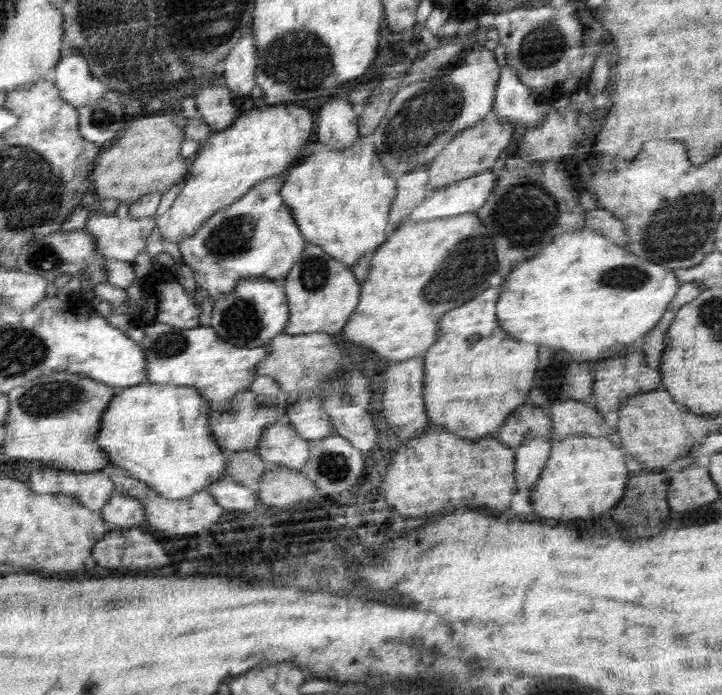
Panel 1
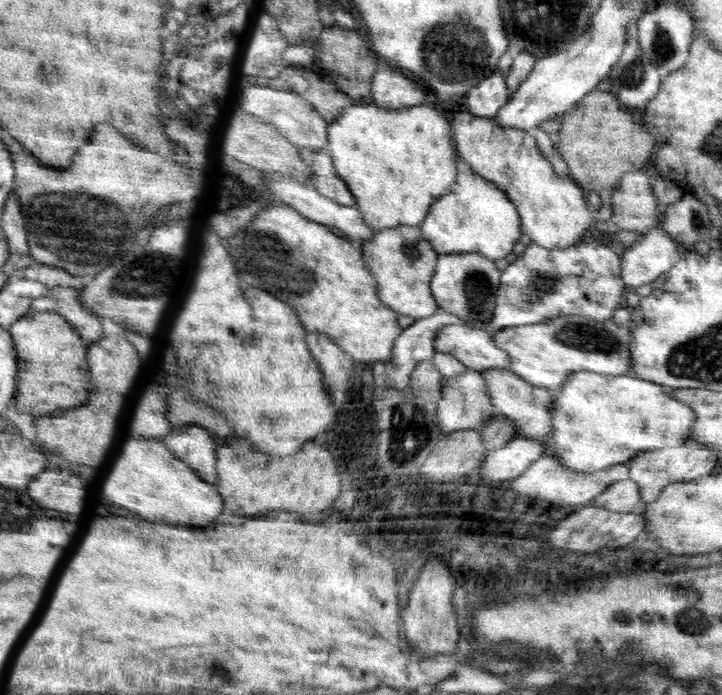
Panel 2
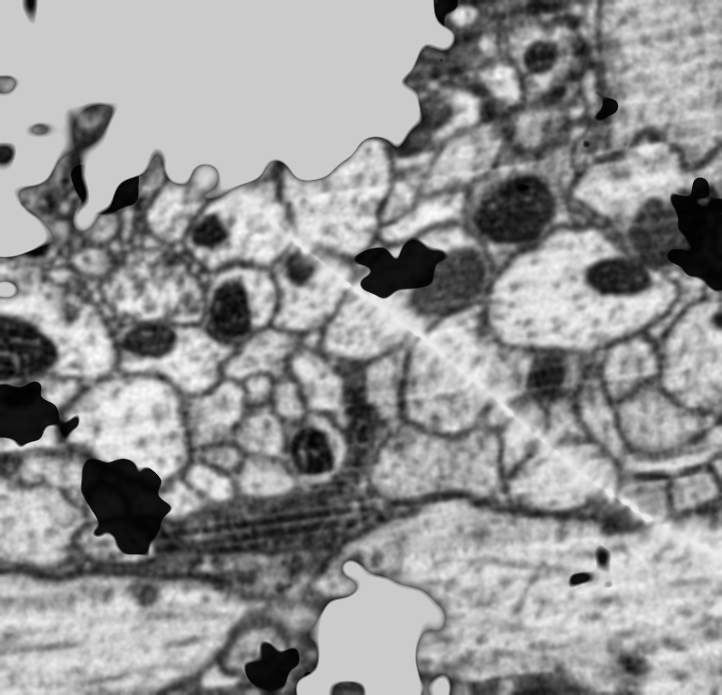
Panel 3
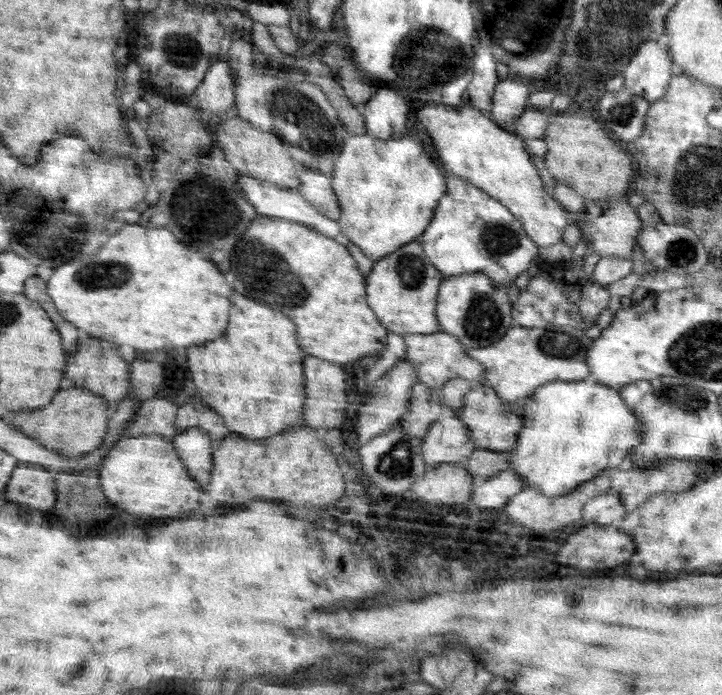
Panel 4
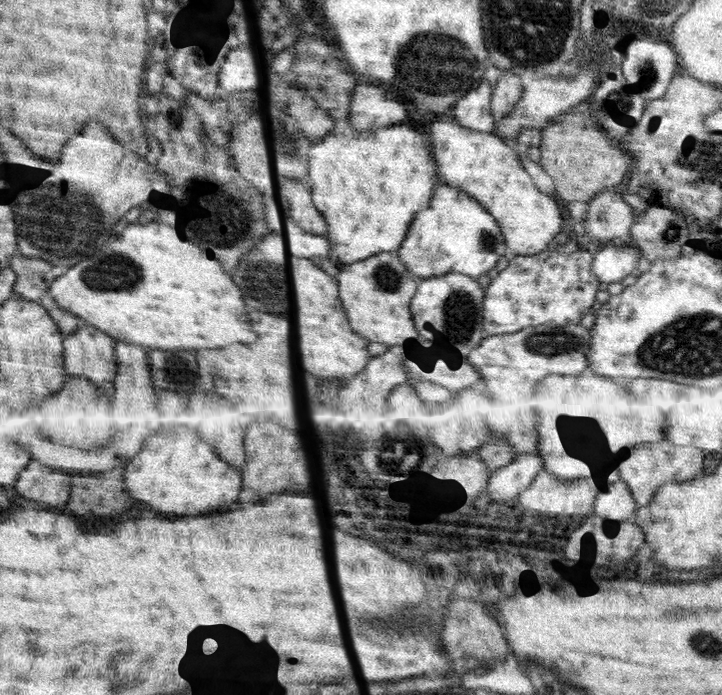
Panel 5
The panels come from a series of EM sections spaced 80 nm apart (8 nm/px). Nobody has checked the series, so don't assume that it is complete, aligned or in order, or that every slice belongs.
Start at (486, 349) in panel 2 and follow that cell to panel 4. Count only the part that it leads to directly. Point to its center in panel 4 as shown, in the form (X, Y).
(440, 358)

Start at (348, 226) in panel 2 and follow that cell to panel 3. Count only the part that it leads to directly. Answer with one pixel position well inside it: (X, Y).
(442, 208)

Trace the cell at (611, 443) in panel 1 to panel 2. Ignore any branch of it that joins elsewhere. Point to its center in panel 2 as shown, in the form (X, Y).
(148, 480)

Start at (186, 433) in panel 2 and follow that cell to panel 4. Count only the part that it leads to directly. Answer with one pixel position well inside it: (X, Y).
(194, 447)

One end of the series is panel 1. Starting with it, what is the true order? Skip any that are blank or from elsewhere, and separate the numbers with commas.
1, 4, 3, 5, 2

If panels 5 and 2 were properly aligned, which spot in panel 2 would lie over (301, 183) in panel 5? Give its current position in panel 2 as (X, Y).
(319, 156)

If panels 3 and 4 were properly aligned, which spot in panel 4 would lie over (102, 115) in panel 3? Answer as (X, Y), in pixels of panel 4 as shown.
(615, 121)

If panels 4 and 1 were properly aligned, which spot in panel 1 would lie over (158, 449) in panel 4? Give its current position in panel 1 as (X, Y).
(563, 449)

